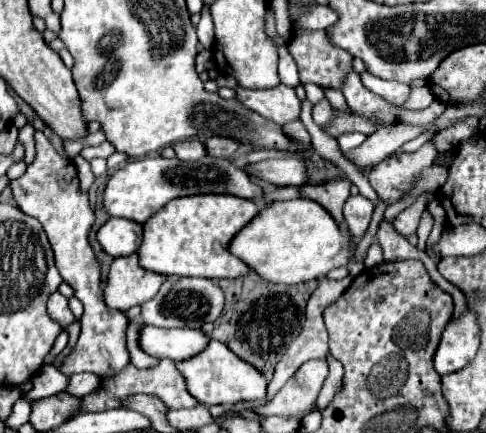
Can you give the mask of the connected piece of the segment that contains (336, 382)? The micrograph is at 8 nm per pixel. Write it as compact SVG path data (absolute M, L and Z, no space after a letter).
M327 357L326 361L329 366L329 374L318 397L318 411L324 411L328 407L328 403L334 399L334 395L342 389L342 375L344 375L342 363L336 361L334 357Z

